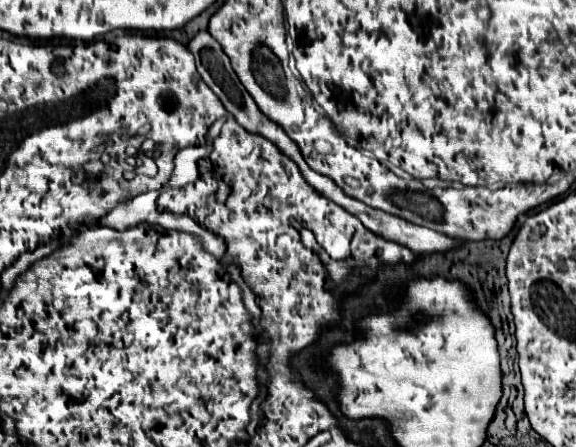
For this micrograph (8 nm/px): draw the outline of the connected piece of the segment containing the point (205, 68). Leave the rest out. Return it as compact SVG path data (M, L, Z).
M199 32L191 42L189 42L189 50L191 54L195 56L195 62L197 62L197 70L201 74L201 78L205 80L205 84L217 94L217 98L223 102L225 110L251 134L259 134L267 140L271 140L283 154L285 154L285 140L289 140L289 136L285 134L285 130L275 124L273 120L269 120L255 104L255 100L251 98L251 94L245 90L245 86L239 82L237 74L233 72L231 64L229 64L229 58L225 56L225 52L221 50L221 46L211 38L209 32Z

